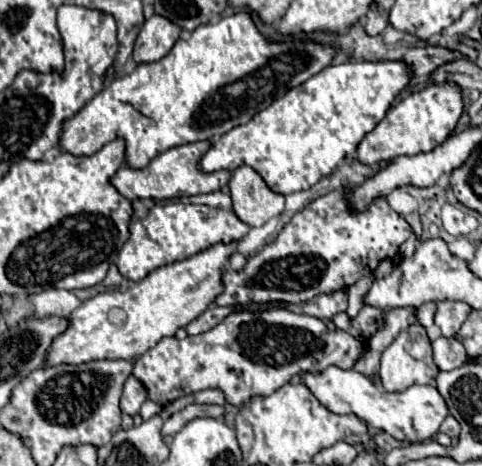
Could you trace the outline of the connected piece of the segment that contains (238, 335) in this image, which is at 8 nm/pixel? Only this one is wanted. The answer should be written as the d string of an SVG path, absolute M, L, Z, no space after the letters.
M283 307L267 309L261 313L253 311L237 311L227 315L217 327L201 335L189 335L183 341L175 337L161 339L153 349L141 355L133 367L133 375L147 387L149 399L157 405L173 403L177 397L191 395L203 389L221 389L225 393L227 403L243 405L247 399L255 395L271 395L279 387L287 385L293 375L303 373L319 373L329 365L337 365L341 369L353 369L353 363L361 357L363 343L349 335L347 331L327 331L327 325L311 315L297 315Z

